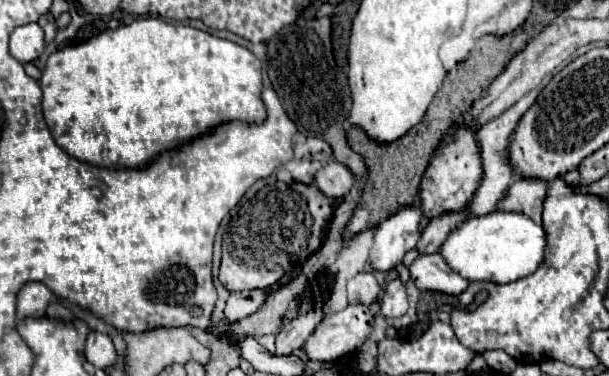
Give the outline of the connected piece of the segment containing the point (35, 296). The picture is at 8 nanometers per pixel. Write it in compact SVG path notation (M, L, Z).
M27 282L17 294L17 318L45 316L45 308L51 302L53 292L41 282Z

